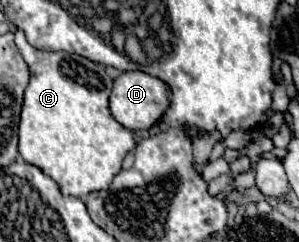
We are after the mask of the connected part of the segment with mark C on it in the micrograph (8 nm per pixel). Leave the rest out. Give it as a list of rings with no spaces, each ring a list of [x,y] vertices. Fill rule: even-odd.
[[[20,29],[16,31],[16,45],[30,67],[30,83],[24,91],[24,103],[18,123],[18,151],[22,159],[30,165],[36,165],[44,175],[52,177],[60,185],[62,195],[82,197],[92,191],[110,187],[114,175],[122,169],[124,155],[136,147],[132,131],[122,127],[110,115],[108,97],[112,89],[112,79],[104,73],[102,65],[94,69],[94,61],[86,57],[70,55],[66,51],[40,51],[32,47]]]

